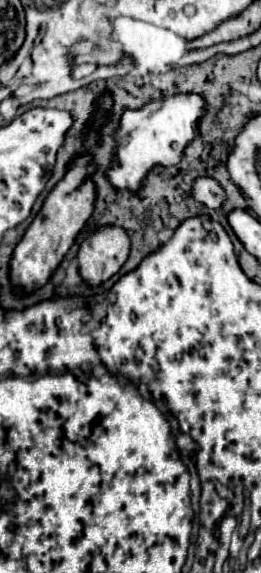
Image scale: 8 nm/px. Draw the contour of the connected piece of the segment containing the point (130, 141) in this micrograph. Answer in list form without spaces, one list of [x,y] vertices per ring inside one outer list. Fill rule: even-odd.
[[[177,94],[159,102],[149,102],[141,110],[127,110],[117,130],[117,158],[109,172],[115,188],[137,190],[149,168],[155,164],[173,166],[183,158],[187,142],[195,136],[195,122],[205,114],[205,100],[197,94]]]

